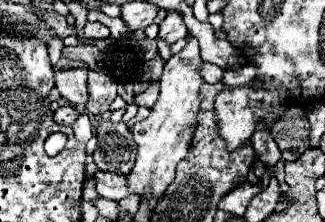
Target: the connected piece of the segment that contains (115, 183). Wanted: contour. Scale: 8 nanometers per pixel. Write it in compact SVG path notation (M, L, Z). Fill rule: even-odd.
M96 172L96 192L98 196L106 200L120 202L122 198L128 196L126 188L126 176L122 174L110 174L110 172Z

